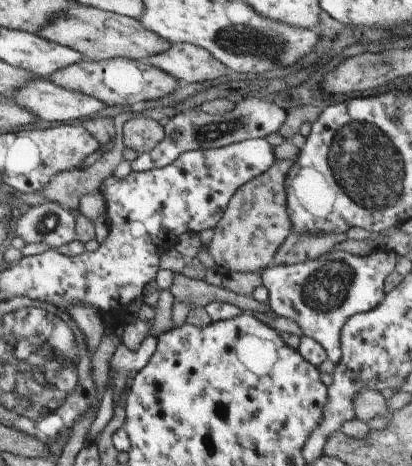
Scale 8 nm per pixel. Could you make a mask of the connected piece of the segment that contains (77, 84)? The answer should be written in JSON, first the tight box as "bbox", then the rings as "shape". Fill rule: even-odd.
{"bbox":[46,57,179,106],"shape":[[[115,57],[109,60],[90,61],[86,58],[74,65],[55,71],[46,77],[57,86],[95,96],[106,106],[116,104],[135,104],[141,100],[155,100],[163,98],[171,92],[177,90],[179,82],[171,74],[154,67],[145,60],[128,59],[125,57]]]}

